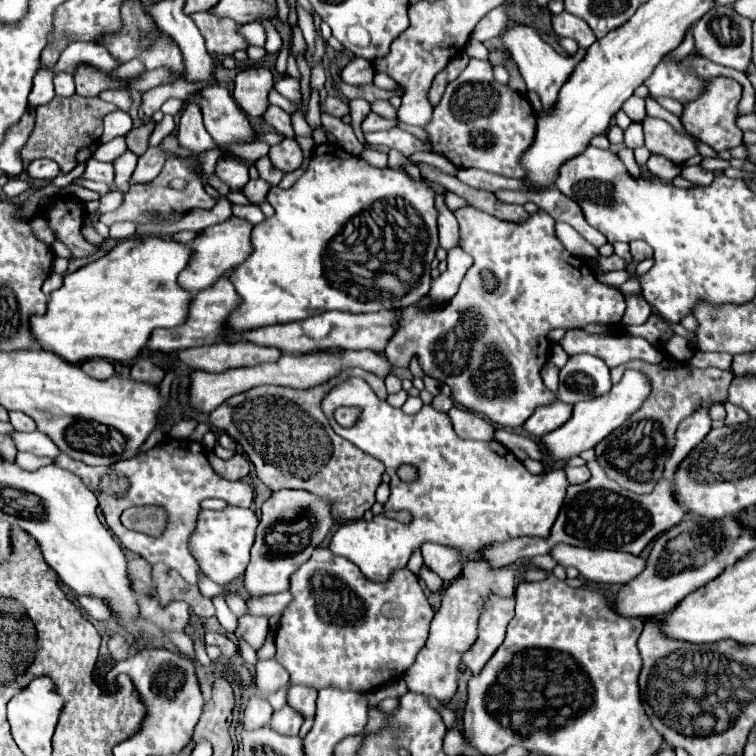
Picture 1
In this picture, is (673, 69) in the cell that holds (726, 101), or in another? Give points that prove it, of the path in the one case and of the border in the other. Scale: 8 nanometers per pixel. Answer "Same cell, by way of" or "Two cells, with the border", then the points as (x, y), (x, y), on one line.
Two cells, with the border (684, 105), (697, 100), (705, 92), (710, 80), (717, 77), (733, 78), (742, 85), (742, 95), (737, 105), (739, 115)

